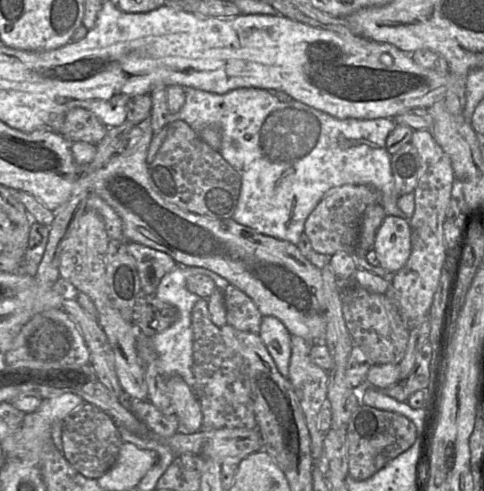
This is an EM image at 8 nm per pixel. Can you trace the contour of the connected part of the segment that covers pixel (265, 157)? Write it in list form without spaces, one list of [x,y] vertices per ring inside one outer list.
[[[184,88],[186,99],[176,114],[169,112],[169,124],[177,120],[187,123],[194,131],[215,126],[221,132],[220,155],[241,175],[241,190],[232,219],[259,233],[289,241],[297,246],[304,233],[310,213],[328,190],[345,184],[367,184],[381,193],[381,205],[387,215],[406,218],[398,207],[400,197],[394,187],[391,171],[391,154],[386,149],[386,139],[395,128],[393,119],[370,120],[336,119],[301,102],[281,101],[275,90],[239,88],[225,94]]]

